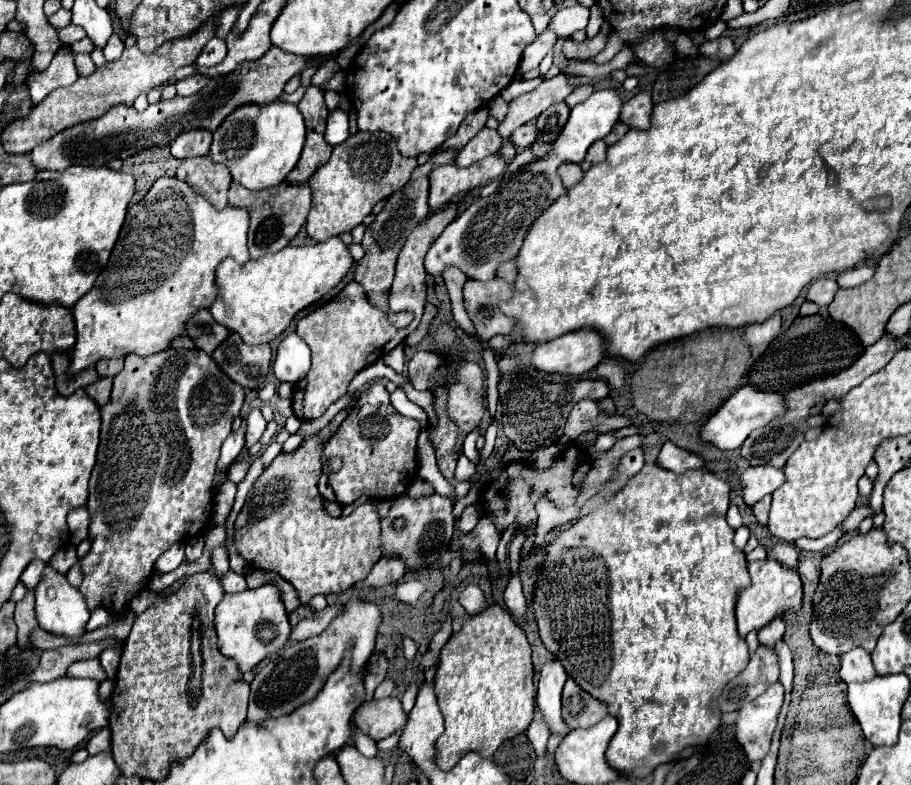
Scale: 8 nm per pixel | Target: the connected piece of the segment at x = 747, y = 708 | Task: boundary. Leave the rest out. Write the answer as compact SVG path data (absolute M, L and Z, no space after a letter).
M776 683L756 699L756 705L744 705L738 711L736 741L742 745L750 765L758 765L768 755L782 701L784 687Z

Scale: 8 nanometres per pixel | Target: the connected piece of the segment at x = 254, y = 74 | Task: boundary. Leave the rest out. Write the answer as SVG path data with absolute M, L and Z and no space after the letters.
M272 47L264 57L258 61L248 61L236 69L236 73L228 73L218 79L210 79L210 83L192 97L174 97L172 101L160 101L148 105L142 113L128 105L114 105L106 115L100 119L74 125L70 129L60 131L52 139L38 145L30 155L36 167L40 169L54 169L64 171L72 165L94 165L102 167L108 165L112 159L128 159L148 147L166 147L170 145L180 133L192 129L214 129L238 107L242 105L268 105L276 101L282 93L286 81L298 75L306 67L306 57L284 53L278 47Z

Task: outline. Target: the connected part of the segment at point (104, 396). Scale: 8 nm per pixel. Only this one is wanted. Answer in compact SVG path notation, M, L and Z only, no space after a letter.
M104 377L104 379L98 379L96 383L88 385L88 389L84 389L88 393L90 399L94 399L98 403L98 407L104 407L108 401L110 401L110 391L112 391L112 379L110 377Z

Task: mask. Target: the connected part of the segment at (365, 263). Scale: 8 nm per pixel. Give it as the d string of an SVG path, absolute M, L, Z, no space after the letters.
M448 149L448 151L438 151L432 153L432 157L424 163L418 165L412 173L412 179L408 181L408 185L400 191L396 191L392 195L392 199L388 199L386 207L382 209L382 213L376 215L376 221L372 225L368 225L364 239L362 239L362 247L366 249L364 259L356 265L354 271L354 281L362 285L364 295L368 297L368 301L378 307L378 309L388 309L388 293L390 293L390 285L394 279L394 267L396 267L396 257L406 241L406 237L412 233L412 229L426 219L428 215L428 173L440 165L448 165L456 161L456 149Z

